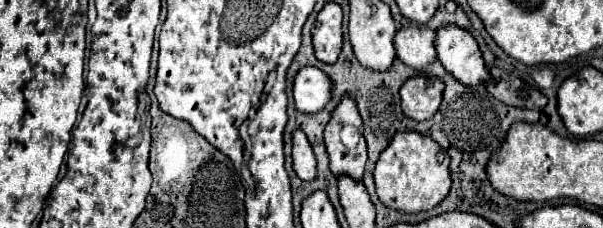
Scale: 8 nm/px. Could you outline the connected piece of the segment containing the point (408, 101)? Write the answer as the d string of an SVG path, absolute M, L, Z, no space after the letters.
M415 77L409 79L401 89L401 107L403 113L413 121L429 121L443 97L443 83L435 77Z

